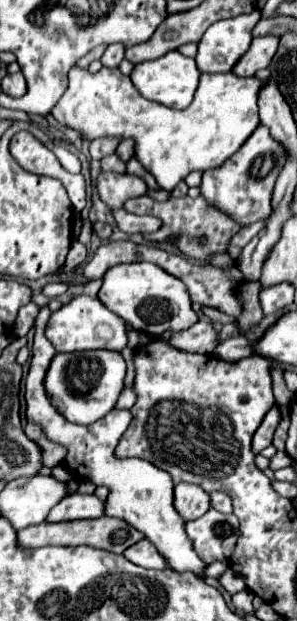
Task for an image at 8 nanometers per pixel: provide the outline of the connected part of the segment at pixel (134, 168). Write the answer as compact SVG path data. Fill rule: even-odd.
M131 159L131 161L127 163L127 173L141 177L146 182L149 190L157 190L160 188L155 178L141 167L139 161L135 161L135 159Z

